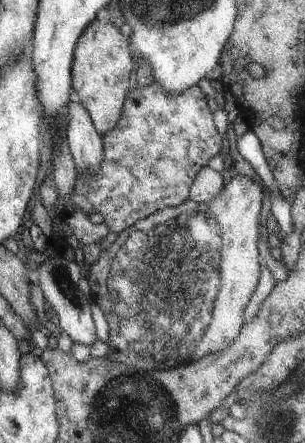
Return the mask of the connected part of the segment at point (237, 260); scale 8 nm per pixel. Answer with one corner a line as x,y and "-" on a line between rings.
237,174
229,180
211,200
194,203
188,198
174,207
165,207
137,220
131,226
116,234
113,243
100,252
98,259
90,265
86,274
90,286
92,301
103,311
108,324
108,346
106,359
118,362
137,371
160,371
197,360
209,353
217,352
232,341
242,327
241,317
255,285
259,282
259,258
257,257
257,236
259,232
259,208
264,187
255,183
249,177

